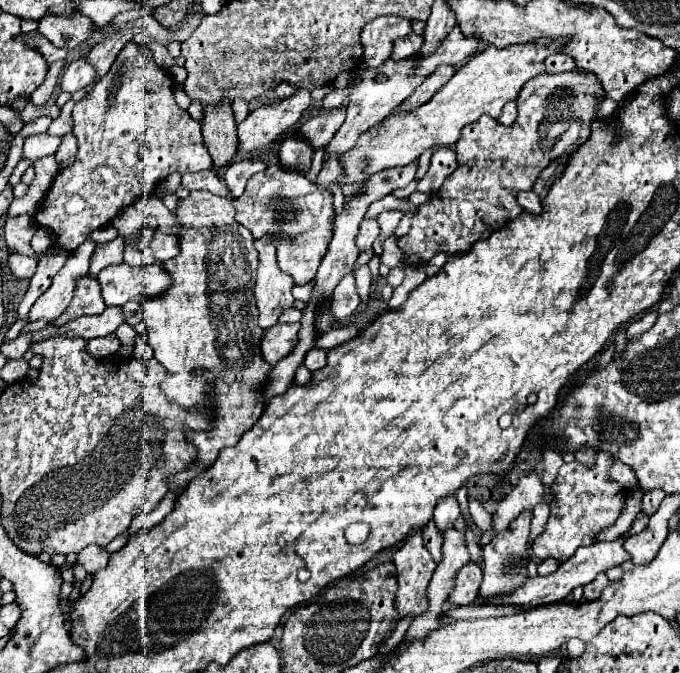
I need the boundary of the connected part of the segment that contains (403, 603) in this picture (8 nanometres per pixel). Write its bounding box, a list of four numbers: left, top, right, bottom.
[395,532,435,620]

